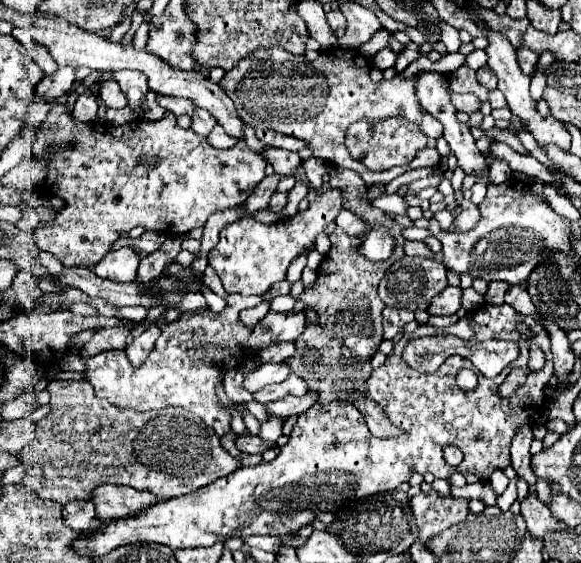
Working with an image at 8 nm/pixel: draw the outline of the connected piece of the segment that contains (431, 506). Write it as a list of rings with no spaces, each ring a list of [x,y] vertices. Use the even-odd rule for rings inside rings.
[[[437,491],[419,493],[411,499],[411,509],[419,527],[419,541],[425,543],[427,539],[439,535],[447,527],[465,521],[469,515],[467,499],[443,497]]]

